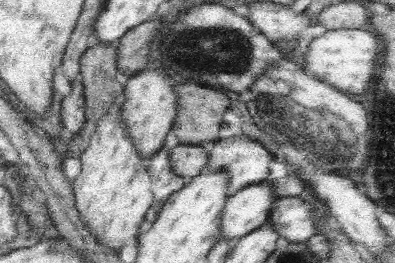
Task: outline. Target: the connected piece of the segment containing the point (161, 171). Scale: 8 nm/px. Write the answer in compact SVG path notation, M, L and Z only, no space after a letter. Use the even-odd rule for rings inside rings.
M162 146L148 162L148 176L151 176L152 204L144 213L144 222L154 222L167 196L180 190L183 186L182 177L172 174L168 163L168 152Z

